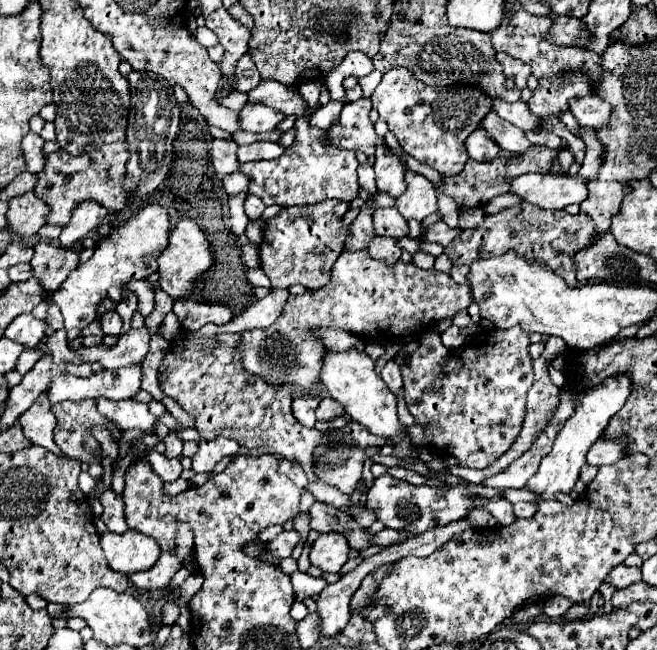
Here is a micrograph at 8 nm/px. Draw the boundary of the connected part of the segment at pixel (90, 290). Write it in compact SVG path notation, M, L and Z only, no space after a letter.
M145 205L137 215L113 231L93 253L87 263L81 263L51 295L55 305L65 305L65 331L67 339L73 341L83 327L95 321L95 309L107 299L107 291L115 285L129 283L135 279L147 279L147 275L157 271L157 257L169 243L169 215L161 205Z

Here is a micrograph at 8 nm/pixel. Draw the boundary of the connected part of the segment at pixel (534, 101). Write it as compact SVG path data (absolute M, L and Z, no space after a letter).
M579 73L563 75L555 81L539 79L539 87L533 91L529 109L537 119L561 117L565 111L569 111L569 101L573 97L581 97L587 93L589 93L587 79Z

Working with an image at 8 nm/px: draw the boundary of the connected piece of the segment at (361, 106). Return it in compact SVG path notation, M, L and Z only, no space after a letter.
M361 97L355 103L347 103L343 107L339 123L327 131L327 143L335 145L337 149L363 151L367 157L373 157L377 147L387 149L385 139L377 137L369 113L371 113L369 97Z

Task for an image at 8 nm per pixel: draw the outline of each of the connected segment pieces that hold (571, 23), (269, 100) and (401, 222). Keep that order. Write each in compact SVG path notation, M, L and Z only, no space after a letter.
M553 17L553 27L549 31L551 41L557 45L579 45L583 47L591 35L587 35L587 27L579 23L579 19Z
M261 79L259 85L249 91L249 103L263 103L273 111L281 111L285 115L301 117L305 113L305 101L301 95L273 79Z
M373 213L373 227L377 235L403 237L407 235L407 221L399 213Z

